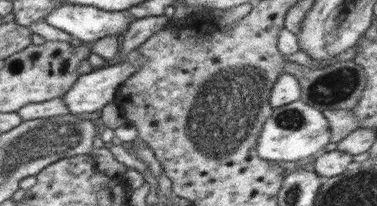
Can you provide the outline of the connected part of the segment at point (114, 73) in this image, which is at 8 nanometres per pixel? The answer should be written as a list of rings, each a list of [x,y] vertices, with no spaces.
[[[141,56],[131,63],[120,62],[113,66],[105,64],[79,76],[71,89],[61,98],[65,100],[69,112],[73,115],[102,111],[107,103],[114,101],[122,82],[145,63],[147,57]]]

